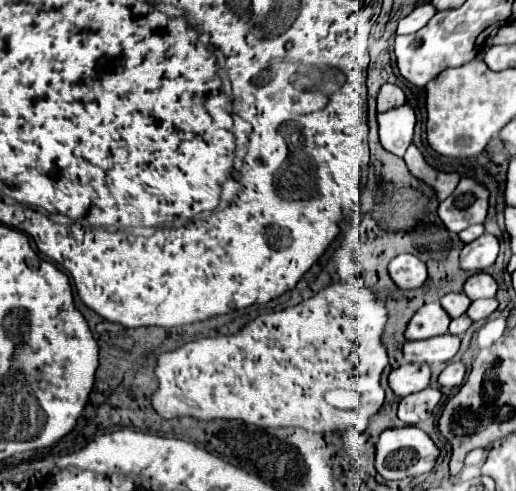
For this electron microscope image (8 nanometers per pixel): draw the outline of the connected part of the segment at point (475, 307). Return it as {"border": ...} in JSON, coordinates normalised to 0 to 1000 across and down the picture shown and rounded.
{"border":[[[926,609],[926,613],[915,613],[907,629],[907,646],[915,654],[930,654],[953,642],[961,629],[965,629],[965,609]]]}

